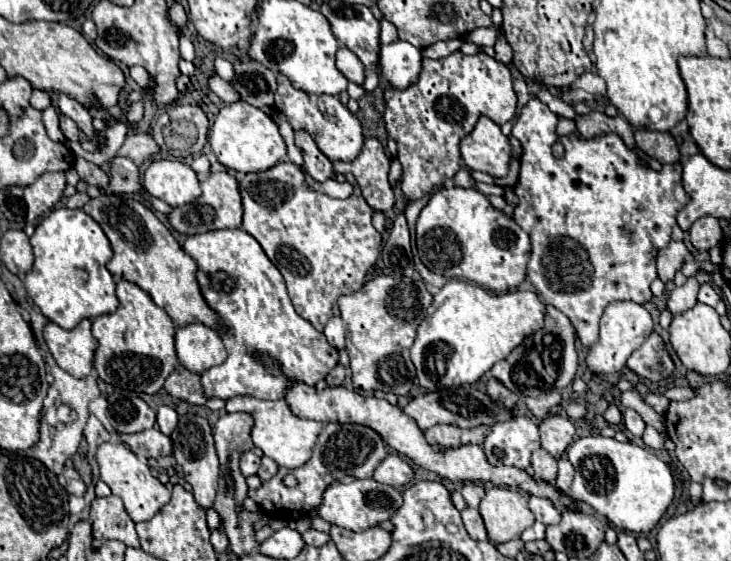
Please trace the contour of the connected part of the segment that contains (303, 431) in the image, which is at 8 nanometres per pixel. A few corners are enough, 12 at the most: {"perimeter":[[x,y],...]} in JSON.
{"perimeter":[[234,396],[226,412],[254,416],[254,446],[290,470],[310,460],[322,422],[284,398]]}

